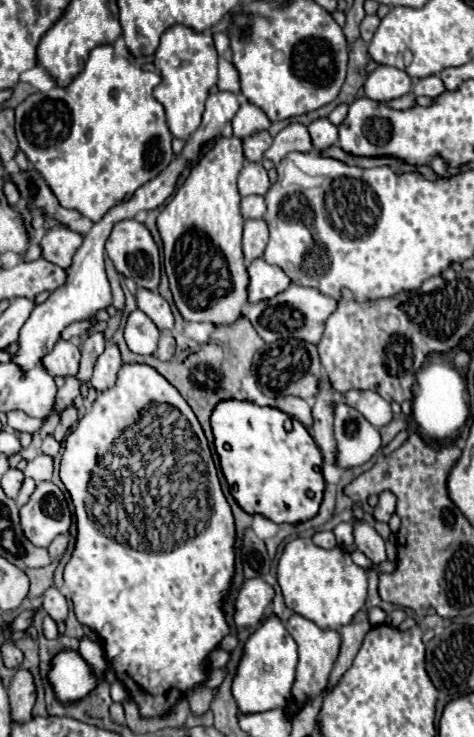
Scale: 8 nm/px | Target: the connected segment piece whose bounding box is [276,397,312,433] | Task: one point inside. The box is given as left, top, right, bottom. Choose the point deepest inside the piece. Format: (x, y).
(294, 406)

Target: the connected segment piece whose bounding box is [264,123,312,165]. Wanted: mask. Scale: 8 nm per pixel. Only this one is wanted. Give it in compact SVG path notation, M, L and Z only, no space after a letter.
M290 123L286 129L282 129L274 137L270 149L264 153L264 159L270 159L274 165L278 165L292 151L302 151L302 153L312 151L312 139L308 135L308 129L300 123Z

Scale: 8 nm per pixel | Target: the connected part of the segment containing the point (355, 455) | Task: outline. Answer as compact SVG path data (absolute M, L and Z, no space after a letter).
M338 403L334 411L336 465L350 469L364 465L380 449L378 429L364 419L356 409Z

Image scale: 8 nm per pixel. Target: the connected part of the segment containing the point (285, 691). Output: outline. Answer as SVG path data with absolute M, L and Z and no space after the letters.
M268 613L262 625L246 639L242 647L242 657L232 681L232 695L242 713L260 713L278 707L286 707L290 701L290 687L294 681L298 665L298 647L292 635L286 631L284 623Z

